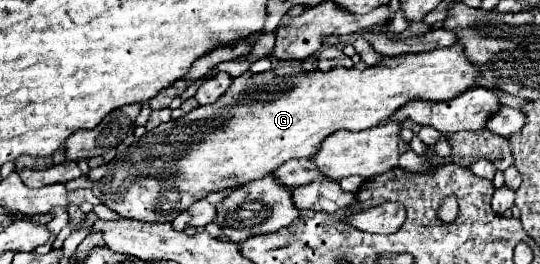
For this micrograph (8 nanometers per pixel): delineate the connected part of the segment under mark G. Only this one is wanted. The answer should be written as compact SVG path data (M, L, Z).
M462 45L384 57L382 63L372 66L359 61L353 68L332 71L304 71L296 63L280 63L266 73L244 73L233 79L218 103L158 125L118 153L114 161L90 169L88 179L100 203L120 217L172 223L180 211L210 193L262 179L288 159L310 157L320 139L338 129L376 127L412 99L450 101L478 87L478 77L480 67L464 55Z

